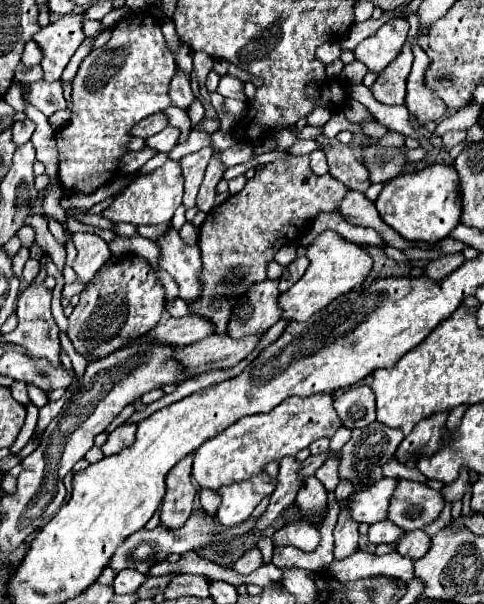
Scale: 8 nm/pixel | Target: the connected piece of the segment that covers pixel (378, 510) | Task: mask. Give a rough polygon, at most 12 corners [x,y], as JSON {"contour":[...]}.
{"contour":[[383,478],[351,496],[353,520],[381,522],[399,478]]}

